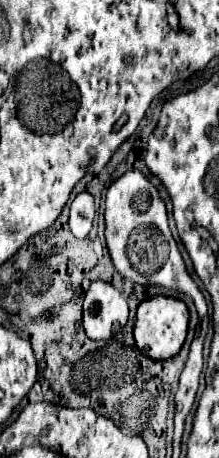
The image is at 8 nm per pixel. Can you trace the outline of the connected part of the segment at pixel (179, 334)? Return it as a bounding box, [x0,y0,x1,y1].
[133,296,189,360]

